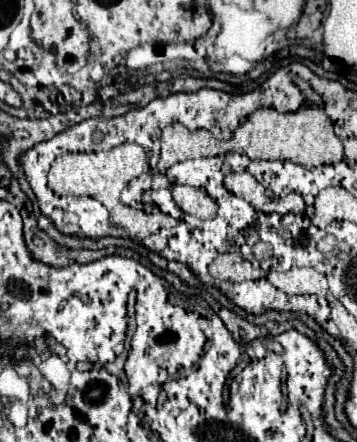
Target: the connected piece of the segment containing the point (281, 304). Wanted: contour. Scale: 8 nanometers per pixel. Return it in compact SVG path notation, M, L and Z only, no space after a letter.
M245 280L241 284L229 284L231 304L243 308L249 314L263 314L267 310L285 312L285 298L271 298L271 284L267 280Z

